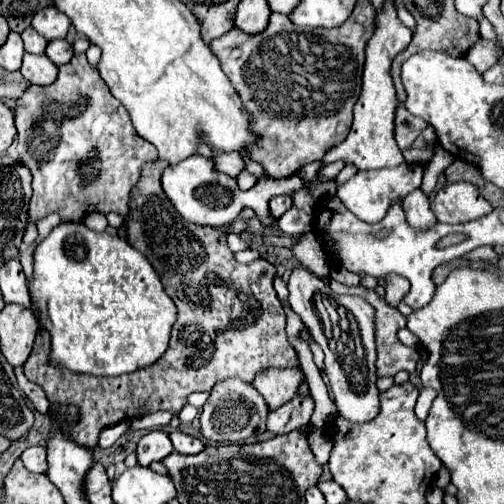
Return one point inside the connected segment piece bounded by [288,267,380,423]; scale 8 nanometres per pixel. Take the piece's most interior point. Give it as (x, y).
(343, 326)

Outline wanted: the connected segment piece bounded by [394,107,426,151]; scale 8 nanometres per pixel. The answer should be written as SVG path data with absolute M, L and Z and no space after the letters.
M404 107L396 109L394 123L396 123L396 131L394 131L396 143L402 151L408 149L414 143L414 139L420 135L420 131L426 127L426 123L420 117L412 117Z

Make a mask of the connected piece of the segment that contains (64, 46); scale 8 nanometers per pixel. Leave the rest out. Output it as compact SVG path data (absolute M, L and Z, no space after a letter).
M56 39L56 41L50 41L48 47L46 47L46 57L52 59L52 63L56 63L56 67L68 63L72 59L74 51L72 51L72 45L66 41L66 39Z

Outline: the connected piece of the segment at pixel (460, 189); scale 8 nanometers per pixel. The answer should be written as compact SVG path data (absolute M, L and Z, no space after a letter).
M448 183L442 187L434 201L432 201L432 213L436 213L436 219L440 223L466 223L484 217L492 211L490 203L480 197L478 189L472 183Z

